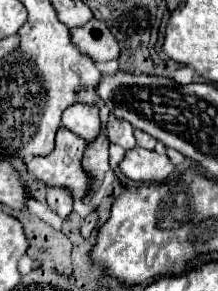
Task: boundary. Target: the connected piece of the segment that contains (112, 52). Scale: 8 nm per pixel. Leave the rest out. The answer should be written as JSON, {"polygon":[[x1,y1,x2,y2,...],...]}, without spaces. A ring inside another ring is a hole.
{"polygon":[[90,20,86,26,72,28,70,34,74,44,94,62,116,60,120,54,120,44,116,36,108,30,106,22,102,20]]}

